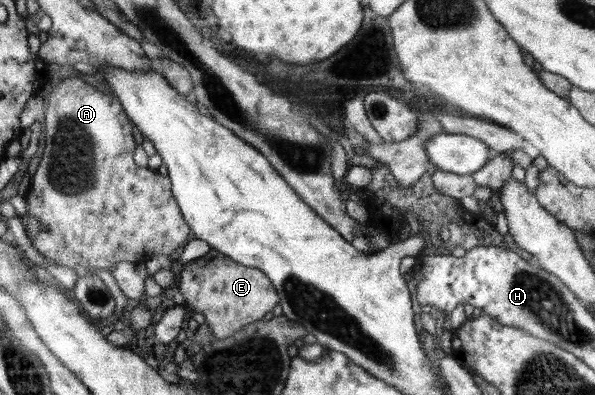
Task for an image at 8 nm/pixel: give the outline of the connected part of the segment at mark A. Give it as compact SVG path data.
M71 76L56 80L52 93L46 97L46 100L48 105L45 107L45 121L43 123L45 148L36 173L33 175L29 185L30 196L26 197L26 206L28 206L26 214L36 217L41 223L41 229L34 237L34 248L47 258L49 263L65 265L72 269L74 269L74 266L83 265L86 268L93 266L110 271L110 266L116 261L146 262L154 255L170 256L180 244L188 242L191 229L184 221L179 205L171 192L170 178L159 174L158 171L149 167L140 167L133 159L136 141L134 140L132 125L130 125L130 120L117 97L105 95L100 89L89 85L86 81L78 78L78 76Z

